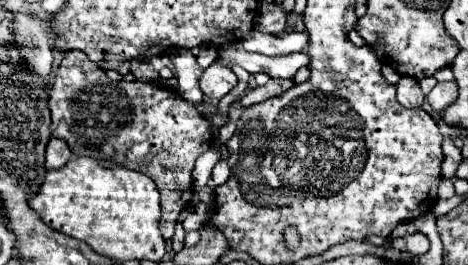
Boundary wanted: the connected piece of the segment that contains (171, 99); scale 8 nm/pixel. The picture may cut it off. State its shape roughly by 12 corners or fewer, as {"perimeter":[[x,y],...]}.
{"perimeter":[[67,51],[51,133],[149,175],[173,237],[213,137],[177,91]]}

